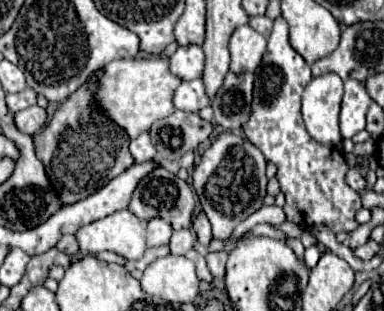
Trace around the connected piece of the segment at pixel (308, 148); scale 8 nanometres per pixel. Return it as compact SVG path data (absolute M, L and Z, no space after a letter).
M282 17L274 21L274 29L268 37L268 49L260 67L254 71L254 97L252 113L242 131L252 145L256 145L266 161L278 167L276 179L286 195L284 213L286 219L312 229L314 225L326 225L334 233L358 229L356 211L362 209L360 195L346 183L348 165L344 155L336 147L318 145L306 131L300 115L300 97L304 87L312 81L310 65L288 43L288 25Z

